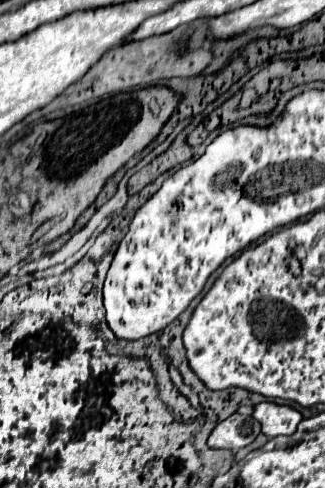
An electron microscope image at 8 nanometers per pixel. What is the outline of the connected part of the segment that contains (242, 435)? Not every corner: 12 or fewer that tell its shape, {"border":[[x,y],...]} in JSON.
{"border":[[233,413],[209,435],[209,447],[241,449],[261,433],[253,417]]}

